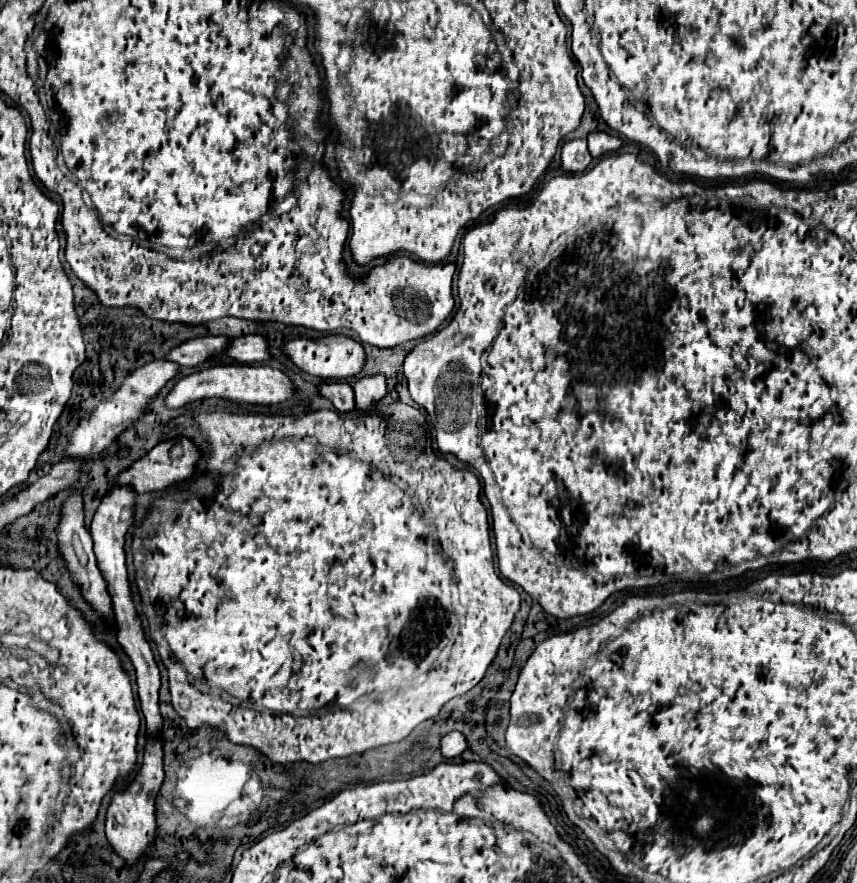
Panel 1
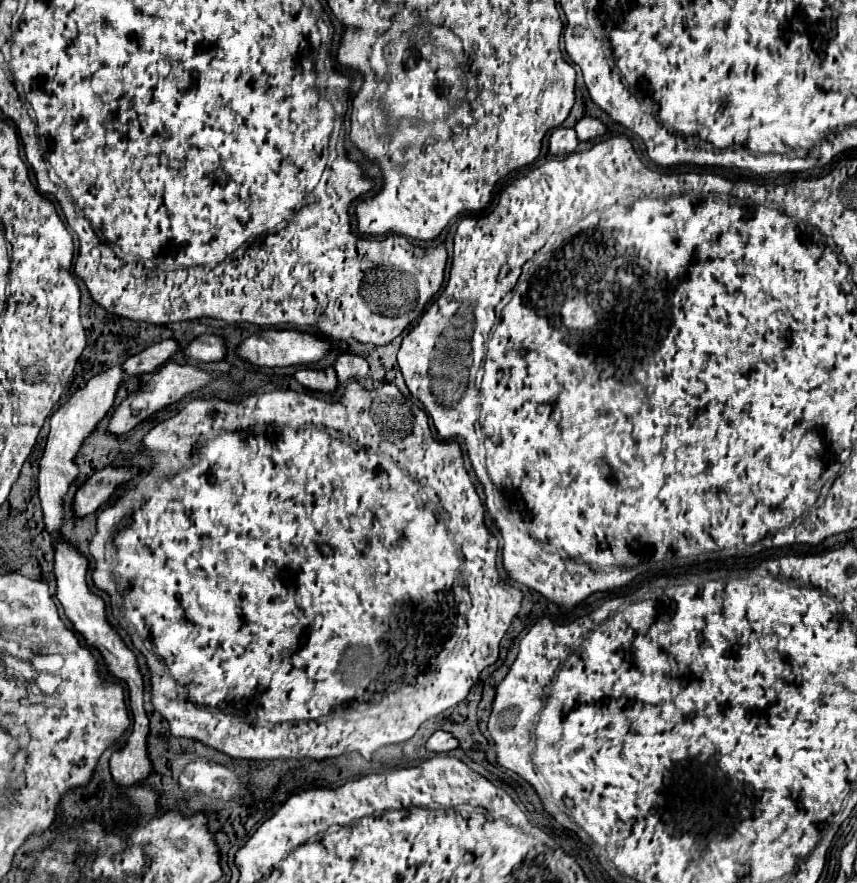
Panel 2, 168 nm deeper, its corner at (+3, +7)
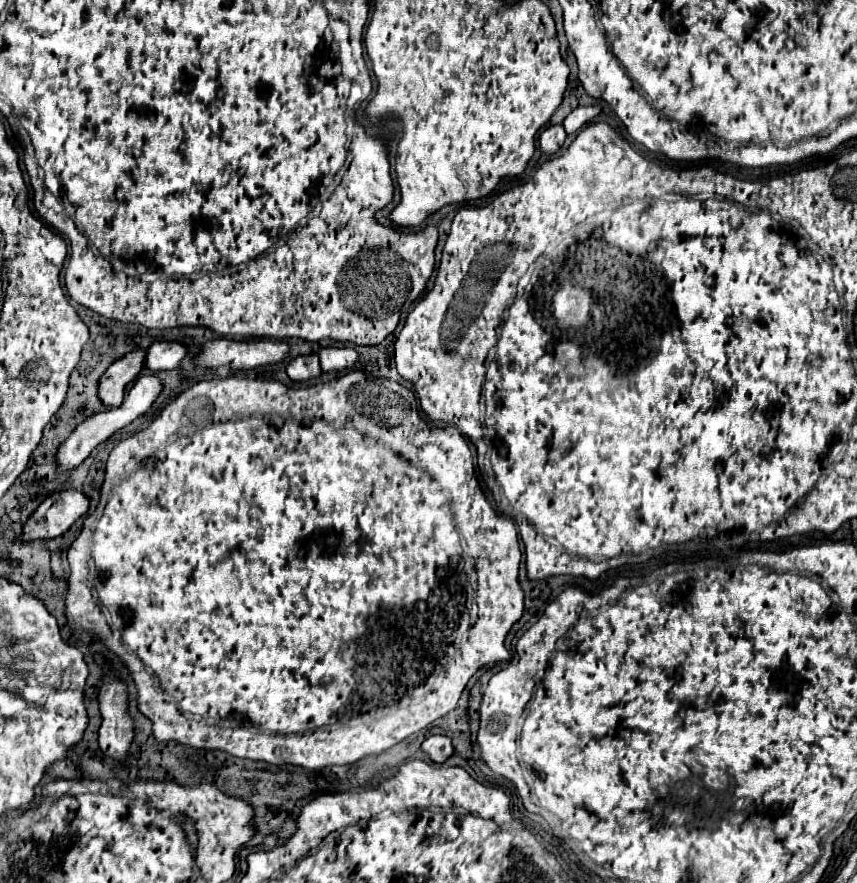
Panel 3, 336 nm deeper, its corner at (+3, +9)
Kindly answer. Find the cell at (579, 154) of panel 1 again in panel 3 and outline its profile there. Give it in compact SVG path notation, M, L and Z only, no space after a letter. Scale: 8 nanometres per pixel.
M548 126L542 134L540 134L540 148L546 154L554 154L566 140L566 130L564 126Z

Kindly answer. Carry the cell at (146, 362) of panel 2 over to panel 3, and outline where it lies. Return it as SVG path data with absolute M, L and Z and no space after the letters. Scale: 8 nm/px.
M146 348L128 352L126 356L122 356L120 360L116 360L100 378L100 398L106 406L120 406L124 396L122 390L126 388L126 384L134 382L138 378L138 374L144 368L144 360L146 360Z

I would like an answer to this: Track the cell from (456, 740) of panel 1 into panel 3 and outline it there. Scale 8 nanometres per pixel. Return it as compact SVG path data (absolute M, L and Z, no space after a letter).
M434 734L422 742L422 750L434 760L434 762L444 762L448 756L452 756L452 740L442 734Z

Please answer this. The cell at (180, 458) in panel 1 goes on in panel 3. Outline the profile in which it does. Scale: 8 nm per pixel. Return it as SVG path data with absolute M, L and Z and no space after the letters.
M62 490L50 494L38 510L28 518L24 526L24 538L54 538L68 528L88 512L90 508L90 498L82 490Z

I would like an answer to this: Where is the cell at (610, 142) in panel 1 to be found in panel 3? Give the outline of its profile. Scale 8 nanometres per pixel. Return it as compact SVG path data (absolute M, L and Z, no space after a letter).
M580 106L580 108L576 108L576 110L572 110L568 116L566 116L566 120L564 120L564 130L568 132L568 134L574 134L574 132L578 132L582 126L586 126L588 122L592 122L596 116L600 114L600 106Z

